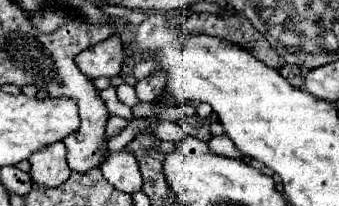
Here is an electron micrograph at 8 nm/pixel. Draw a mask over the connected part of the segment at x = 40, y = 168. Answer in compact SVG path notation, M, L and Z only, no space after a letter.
M56 142L46 150L32 154L28 162L30 162L30 178L34 184L56 188L70 176L70 168L66 162L66 146L62 142Z

